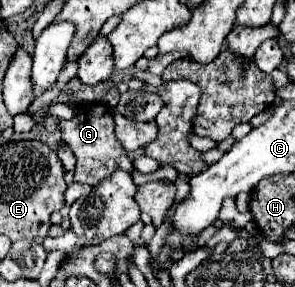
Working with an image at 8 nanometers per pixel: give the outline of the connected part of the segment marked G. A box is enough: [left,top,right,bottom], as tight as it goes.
[58,103,178,187]

